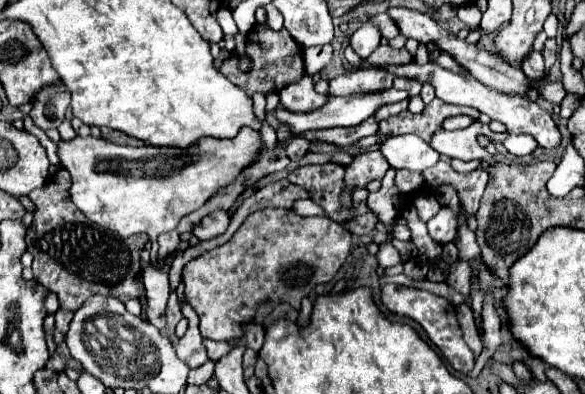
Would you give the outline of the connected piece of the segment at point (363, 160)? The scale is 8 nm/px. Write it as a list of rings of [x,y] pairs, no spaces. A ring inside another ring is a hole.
[[[365,148],[355,152],[353,162],[345,168],[345,189],[341,194],[341,202],[351,205],[351,188],[361,186],[365,188],[371,180],[381,180],[389,170],[387,160],[377,148]]]

